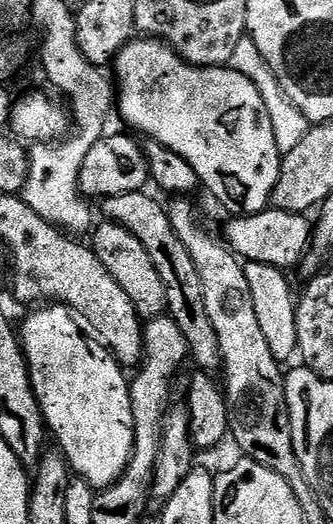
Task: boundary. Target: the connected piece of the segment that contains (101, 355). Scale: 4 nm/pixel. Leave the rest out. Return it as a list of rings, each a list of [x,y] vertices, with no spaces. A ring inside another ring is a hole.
[[[43,305],[35,311],[27,320],[24,321],[23,327],[21,323],[21,342],[23,344],[23,356],[27,358],[27,366],[31,373],[31,384],[33,385],[33,393],[39,402],[39,408],[43,414],[43,421],[47,425],[48,432],[57,442],[58,450],[63,452],[67,458],[67,465],[78,478],[84,481],[91,487],[102,489],[113,485],[119,478],[123,476],[125,469],[129,463],[129,457],[133,453],[133,441],[135,440],[135,422],[133,421],[133,405],[131,404],[131,384],[128,376],[125,374],[124,368],[115,360],[107,348],[100,345],[99,340],[92,337],[81,326],[80,320],[76,318],[73,312],[68,307],[62,305]]]

